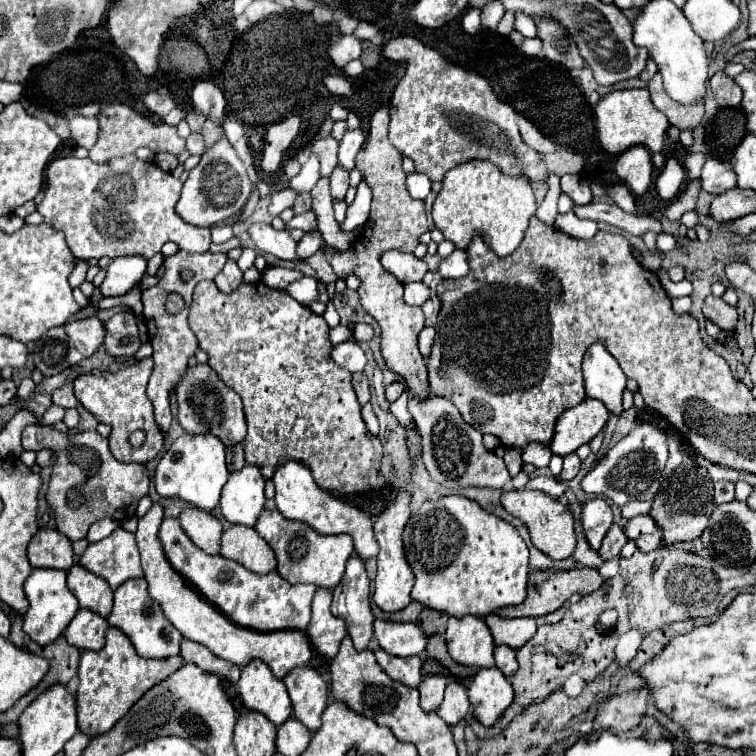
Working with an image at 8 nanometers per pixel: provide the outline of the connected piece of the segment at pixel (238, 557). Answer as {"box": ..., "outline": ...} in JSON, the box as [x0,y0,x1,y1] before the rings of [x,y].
{"box":[221,527,277,575],"outline":[[[229,527],[221,537],[221,555],[259,575],[267,575],[277,567],[271,547],[257,535],[253,527]]]}

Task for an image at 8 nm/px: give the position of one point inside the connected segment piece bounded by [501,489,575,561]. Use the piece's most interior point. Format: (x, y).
(550, 524)

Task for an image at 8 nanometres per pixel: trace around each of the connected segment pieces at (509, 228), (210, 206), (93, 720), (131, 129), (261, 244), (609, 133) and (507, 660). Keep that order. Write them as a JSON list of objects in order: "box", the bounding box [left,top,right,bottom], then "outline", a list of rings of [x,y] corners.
[{"box":[433,161,537,257],"outline":[[[469,161],[445,175],[443,189],[433,203],[433,221],[457,249],[467,249],[471,239],[479,235],[499,257],[507,257],[523,241],[535,211],[537,203],[525,177],[507,177],[489,161]]]},{"box":[177,137,251,227],"outline":[[[221,137],[213,147],[209,147],[199,165],[189,173],[189,179],[183,185],[181,199],[177,203],[177,213],[183,221],[197,227],[211,227],[227,217],[239,213],[251,195],[251,179],[243,161],[237,157],[237,151],[231,147],[227,137]]]},{"box":[77,627,183,737],"outline":[[[109,627],[105,639],[107,641],[101,651],[83,651],[79,663],[77,719],[79,731],[87,737],[107,733],[133,707],[135,701],[139,701],[153,685],[161,683],[183,665],[181,657],[171,657],[167,661],[139,657],[121,629]]]},{"box":[89,103,185,163],"outline":[[[123,103],[105,105],[97,119],[99,119],[99,139],[89,149],[89,159],[93,159],[95,163],[105,163],[105,161],[115,159],[115,157],[131,155],[139,147],[151,147],[155,153],[165,151],[165,153],[173,153],[173,155],[179,155],[185,149],[185,141],[177,135],[175,127],[171,127],[167,123],[155,125],[147,117],[133,111],[129,105],[123,105]]]},{"box":[249,223,303,261],"outline":[[[253,223],[249,235],[263,253],[271,253],[283,261],[303,261],[297,257],[297,241],[289,235],[287,229],[273,229],[265,223]]]},{"box":[594,89,669,155],"outline":[[[625,89],[607,93],[594,108],[594,116],[601,147],[611,155],[619,155],[633,145],[645,145],[651,153],[657,153],[665,143],[669,121],[659,109],[655,109],[647,89]]]},{"box":[495,645,517,677],"outline":[[[505,645],[495,647],[495,661],[497,661],[497,669],[505,677],[511,677],[517,671],[517,659],[515,659],[515,651],[511,647],[505,647]]]}]

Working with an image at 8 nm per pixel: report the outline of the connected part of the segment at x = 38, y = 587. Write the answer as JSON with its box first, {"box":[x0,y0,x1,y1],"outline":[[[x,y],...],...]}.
{"box":[23,569,79,645],"outline":[[[33,569],[31,577],[25,581],[25,595],[29,599],[29,611],[25,613],[23,631],[39,645],[53,643],[69,625],[69,621],[79,611],[75,595],[67,589],[67,573],[57,569]]]}

